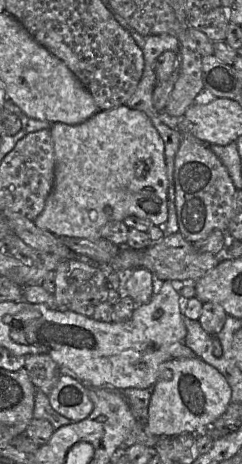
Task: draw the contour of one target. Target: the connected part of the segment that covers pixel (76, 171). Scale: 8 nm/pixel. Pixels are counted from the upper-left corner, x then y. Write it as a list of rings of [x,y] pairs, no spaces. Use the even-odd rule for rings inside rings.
[[[121,105],[108,110],[98,111],[91,118],[78,125],[69,125],[56,122],[52,124],[51,136],[54,147],[55,171],[53,187],[48,195],[43,211],[34,220],[43,230],[54,235],[98,240],[102,238],[102,230],[110,222],[123,221],[128,216],[136,216],[149,220],[153,225],[160,227],[168,219],[168,185],[166,176],[164,142],[153,126],[150,118],[142,111]]]

